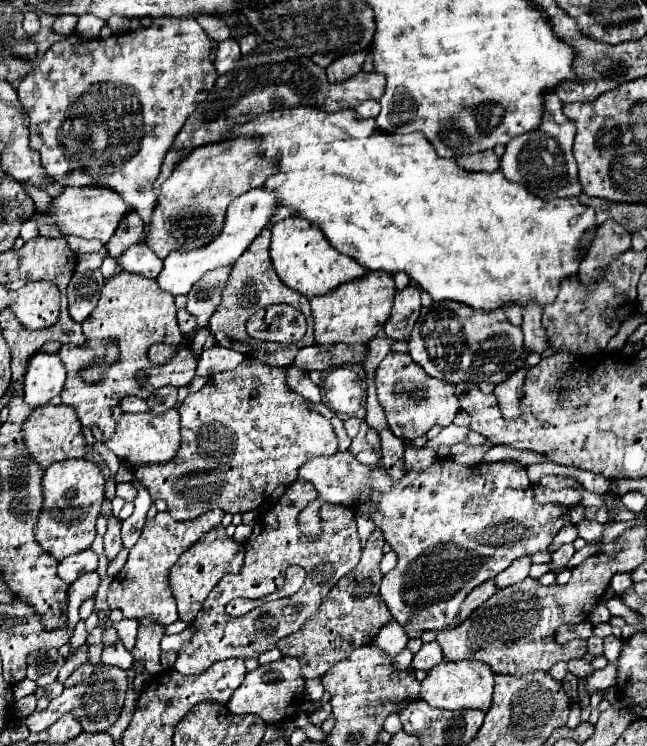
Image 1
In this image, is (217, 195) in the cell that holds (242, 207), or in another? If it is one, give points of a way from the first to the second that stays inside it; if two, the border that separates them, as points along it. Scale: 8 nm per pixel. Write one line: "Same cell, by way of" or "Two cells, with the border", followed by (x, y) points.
Two cells, with the border (167, 257), (175, 250), (193, 251), (214, 242), (215, 238), (218, 238), (222, 232), (227, 210), (233, 203), (233, 200), (252, 189), (263, 188)

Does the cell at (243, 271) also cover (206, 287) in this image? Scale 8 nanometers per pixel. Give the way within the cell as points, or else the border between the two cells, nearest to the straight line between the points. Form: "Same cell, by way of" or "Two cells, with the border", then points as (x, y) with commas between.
Two cells, with the border (210, 321), (215, 310), (220, 306), (222, 291), (227, 285), (235, 263)

